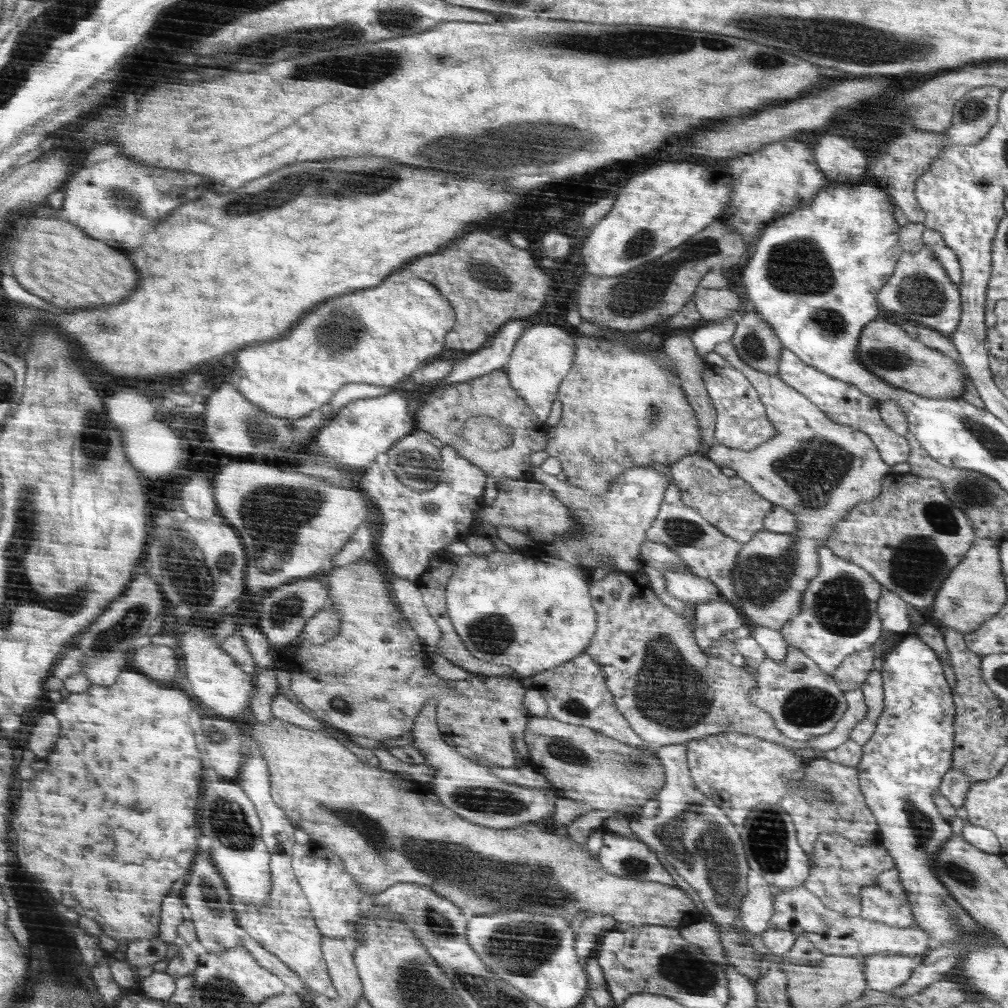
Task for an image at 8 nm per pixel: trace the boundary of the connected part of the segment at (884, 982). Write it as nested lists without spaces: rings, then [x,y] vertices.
[[[866,955],[862,956],[866,974],[866,990],[892,992],[908,982],[914,970],[924,962],[923,955]]]

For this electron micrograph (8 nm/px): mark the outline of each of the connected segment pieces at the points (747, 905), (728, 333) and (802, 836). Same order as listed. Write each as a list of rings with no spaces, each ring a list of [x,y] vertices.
[[[768,884],[756,886],[741,901],[737,917],[740,928],[746,928],[746,931],[759,935],[768,928],[774,913],[769,888]]]
[[[743,311],[737,312],[732,318],[724,318],[720,322],[701,323],[691,329],[691,340],[696,348],[696,356],[703,360],[703,357],[712,352],[718,343],[731,340],[738,321],[742,319]]]
[[[822,757],[807,760],[804,763],[804,783],[778,803],[794,823],[796,840],[800,848],[807,852],[809,866],[814,864],[814,844],[818,836],[826,832],[838,832],[854,844],[862,846],[881,844],[880,826],[865,802],[865,795],[860,787],[859,770],[856,767]]]

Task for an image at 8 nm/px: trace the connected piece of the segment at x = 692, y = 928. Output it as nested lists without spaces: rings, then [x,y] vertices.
[[[699,920],[697,923],[681,928],[680,932],[686,941],[702,948],[706,957],[727,968],[724,960],[726,949],[723,948],[721,933],[712,922]]]

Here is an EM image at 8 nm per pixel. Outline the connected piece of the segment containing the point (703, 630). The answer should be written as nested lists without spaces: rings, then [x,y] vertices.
[[[714,600],[695,607],[695,631],[697,645],[702,650],[715,647],[727,632],[747,623],[740,609],[732,602]]]

